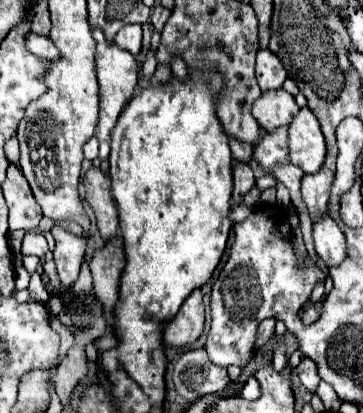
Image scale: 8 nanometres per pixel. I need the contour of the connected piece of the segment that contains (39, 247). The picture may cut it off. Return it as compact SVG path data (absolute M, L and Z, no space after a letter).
M32 231L32 233L26 233L24 235L24 241L22 241L22 253L24 255L36 255L36 257L44 257L48 251L48 243L44 239L44 235L40 235L40 231Z

